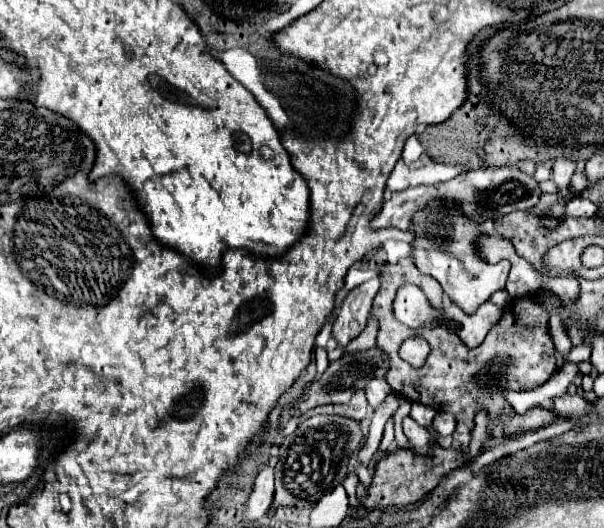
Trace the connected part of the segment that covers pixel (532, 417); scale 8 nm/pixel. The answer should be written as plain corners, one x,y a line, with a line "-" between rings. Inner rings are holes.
537,406
537,408
529,410
523,416
515,414
515,418
507,418
507,430
511,430
511,434
515,434
515,430
531,432
531,430
539,430
543,426
553,424
557,418
559,418
557,412
549,412
549,410
541,408
541,406

